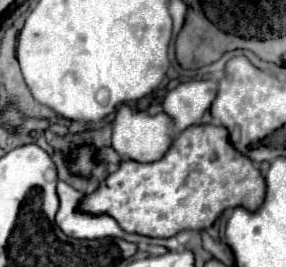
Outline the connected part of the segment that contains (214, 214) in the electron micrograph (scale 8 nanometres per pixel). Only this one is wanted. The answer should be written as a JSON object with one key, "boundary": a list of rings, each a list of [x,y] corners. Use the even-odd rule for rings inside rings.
{"boundary":[[[194,125],[182,131],[168,153],[154,163],[122,161],[120,169],[110,173],[98,191],[84,197],[80,209],[88,213],[112,215],[120,227],[128,233],[140,233],[148,237],[172,237],[184,229],[208,229],[228,207],[244,207],[256,211],[266,195],[266,181],[254,163],[244,157],[228,139],[228,131],[216,125]],[[196,219],[204,219],[204,227],[196,227]]]}

